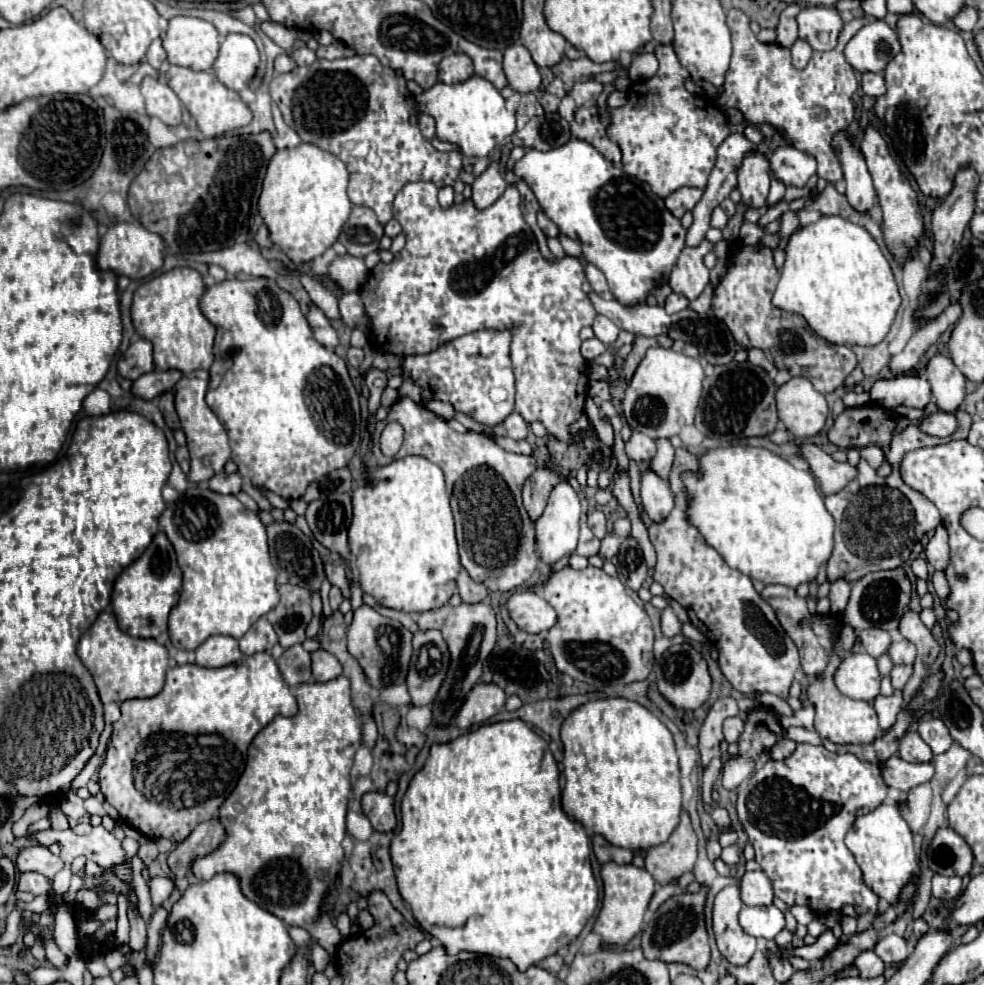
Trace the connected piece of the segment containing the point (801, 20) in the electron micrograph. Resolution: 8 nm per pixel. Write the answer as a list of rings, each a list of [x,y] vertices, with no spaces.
[[[806,7],[796,15],[798,37],[804,39],[816,51],[828,51],[836,47],[838,33],[844,25],[834,7]]]

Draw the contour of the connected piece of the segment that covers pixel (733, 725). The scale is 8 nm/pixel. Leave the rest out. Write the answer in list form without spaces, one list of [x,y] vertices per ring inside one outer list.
[[[728,717],[724,721],[724,739],[728,743],[734,743],[736,737],[740,735],[740,729],[744,729],[744,721],[740,717]]]

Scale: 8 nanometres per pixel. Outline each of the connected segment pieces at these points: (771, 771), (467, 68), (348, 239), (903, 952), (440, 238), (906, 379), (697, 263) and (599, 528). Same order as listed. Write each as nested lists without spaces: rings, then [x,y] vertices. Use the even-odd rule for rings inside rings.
[[[798,743],[796,751],[782,761],[766,761],[746,785],[738,787],[738,819],[754,847],[756,863],[772,879],[774,893],[786,905],[808,905],[816,913],[840,911],[844,905],[852,905],[862,915],[876,915],[878,897],[862,881],[860,867],[854,855],[844,845],[844,835],[852,827],[854,819],[874,811],[886,797],[888,787],[880,777],[880,765],[864,763],[858,757],[846,753],[830,753],[826,747],[814,747]]]
[[[462,53],[444,57],[440,67],[438,67],[438,81],[448,83],[448,85],[462,83],[462,81],[470,79],[472,75],[474,75],[472,61],[470,61],[468,55],[462,55]]]
[[[354,205],[338,241],[348,249],[350,255],[366,257],[368,253],[378,249],[382,235],[384,227],[378,223],[376,213],[372,213],[372,209],[368,207]]]
[[[888,933],[884,937],[878,939],[878,943],[872,949],[884,963],[902,963],[908,957],[908,949],[906,949],[906,941],[896,935],[896,933]]]
[[[418,181],[418,183],[408,183],[404,185],[404,189],[400,189],[400,193],[396,195],[396,201],[394,201],[394,217],[398,219],[398,223],[402,225],[404,229],[404,235],[406,235],[406,245],[400,253],[394,255],[394,259],[390,263],[378,263],[374,269],[370,269],[370,277],[368,281],[360,287],[360,297],[362,297],[362,303],[364,303],[364,309],[366,309],[366,315],[370,319],[370,343],[376,351],[382,351],[382,353],[392,353],[392,355],[398,355],[398,357],[408,357],[408,355],[422,355],[422,353],[430,353],[432,349],[436,349],[438,345],[444,345],[460,335],[466,335],[466,333],[472,333],[472,331],[480,331],[480,329],[508,329],[514,337],[514,345],[512,345],[512,351],[510,351],[510,357],[512,357],[512,369],[514,369],[514,379],[516,379],[516,411],[528,421],[528,423],[534,423],[534,421],[540,421],[546,431],[556,437],[558,441],[564,441],[566,445],[576,445],[580,443],[584,437],[586,437],[586,431],[578,431],[576,435],[570,433],[570,427],[582,417],[584,413],[584,401],[586,401],[586,383],[588,383],[588,367],[586,367],[586,359],[580,355],[580,329],[584,325],[592,325],[594,317],[596,317],[596,311],[592,307],[592,301],[588,299],[588,295],[582,291],[582,283],[586,279],[584,275],[584,265],[580,263],[574,263],[570,259],[554,259],[554,261],[548,261],[542,257],[540,249],[538,249],[538,243],[536,243],[536,237],[532,233],[532,229],[526,225],[524,221],[524,215],[522,215],[522,209],[520,209],[520,193],[516,189],[516,185],[510,185],[504,195],[490,207],[486,209],[476,209],[472,199],[464,199],[462,203],[454,203],[452,207],[444,209],[440,207],[438,203],[438,191],[436,191],[436,185],[432,183],[424,183],[424,181]]]
[[[896,375],[890,379],[878,379],[870,389],[870,399],[878,401],[886,409],[898,405],[924,409],[930,401],[932,391],[924,377],[918,375]]]
[[[706,239],[696,249],[690,249],[690,247],[682,249],[682,253],[670,273],[670,281],[668,281],[668,285],[672,287],[674,293],[684,295],[686,299],[694,301],[704,291],[704,287],[710,279],[708,277],[710,271],[704,267],[702,259],[708,251],[712,251],[712,243]]]
[[[602,511],[588,513],[588,527],[598,539],[604,539],[606,537],[606,515]]]

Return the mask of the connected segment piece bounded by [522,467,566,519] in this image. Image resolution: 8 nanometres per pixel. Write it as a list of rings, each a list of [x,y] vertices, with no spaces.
[[[542,467],[542,469],[536,469],[524,483],[522,487],[522,499],[524,499],[524,507],[530,515],[530,519],[536,519],[540,517],[540,513],[544,511],[544,505],[548,501],[548,495],[550,491],[560,483],[564,481],[566,477],[556,471],[556,469],[548,469],[548,467]]]

